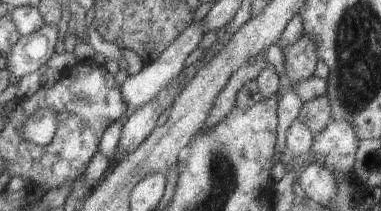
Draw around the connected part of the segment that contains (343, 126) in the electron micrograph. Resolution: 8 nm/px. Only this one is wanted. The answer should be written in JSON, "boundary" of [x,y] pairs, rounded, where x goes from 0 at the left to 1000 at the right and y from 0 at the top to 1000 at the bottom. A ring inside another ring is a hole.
{"boundary":[[[866,569],[850,616],[819,635],[819,692],[811,720],[827,739],[814,773],[866,791],[890,825],[924,815],[932,720],[942,654],[927,626],[927,597],[906,569]]]}

